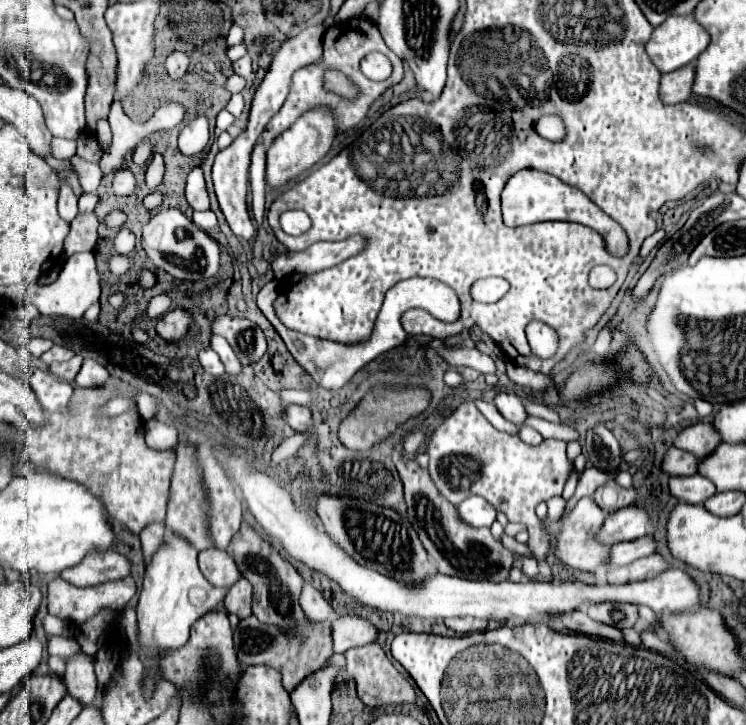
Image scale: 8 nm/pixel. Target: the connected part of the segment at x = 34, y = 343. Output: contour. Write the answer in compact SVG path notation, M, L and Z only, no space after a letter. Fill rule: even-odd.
M32 339L32 341L28 343L28 351L30 351L32 357L40 357L40 355L42 355L44 351L48 351L52 345L54 345L54 343L50 343L50 341L46 341L46 339Z

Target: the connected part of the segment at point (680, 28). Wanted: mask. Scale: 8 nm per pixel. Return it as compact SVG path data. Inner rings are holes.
M690 13L668 17L660 27L654 29L646 49L652 63L656 63L662 73L670 73L682 65L694 63L708 43L708 31L694 19L694 13Z

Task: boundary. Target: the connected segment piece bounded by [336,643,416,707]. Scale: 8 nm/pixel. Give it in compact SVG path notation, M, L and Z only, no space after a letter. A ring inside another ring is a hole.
M368 643L364 647L354 647L346 651L346 671L336 679L336 683L344 683L348 679L356 681L358 687L358 697L370 705L370 707L380 707L386 703L406 703L406 701L414 701L416 693L412 689L412 685L408 683L408 679L390 663L390 659L386 657L386 653L382 651L382 647L378 643Z

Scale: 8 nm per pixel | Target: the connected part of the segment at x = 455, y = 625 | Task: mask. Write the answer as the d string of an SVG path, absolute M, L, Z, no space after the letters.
M464 617L464 619L448 619L446 627L450 627L456 633L474 633L474 631L482 631L488 627L488 621L484 619L472 619L472 617Z

